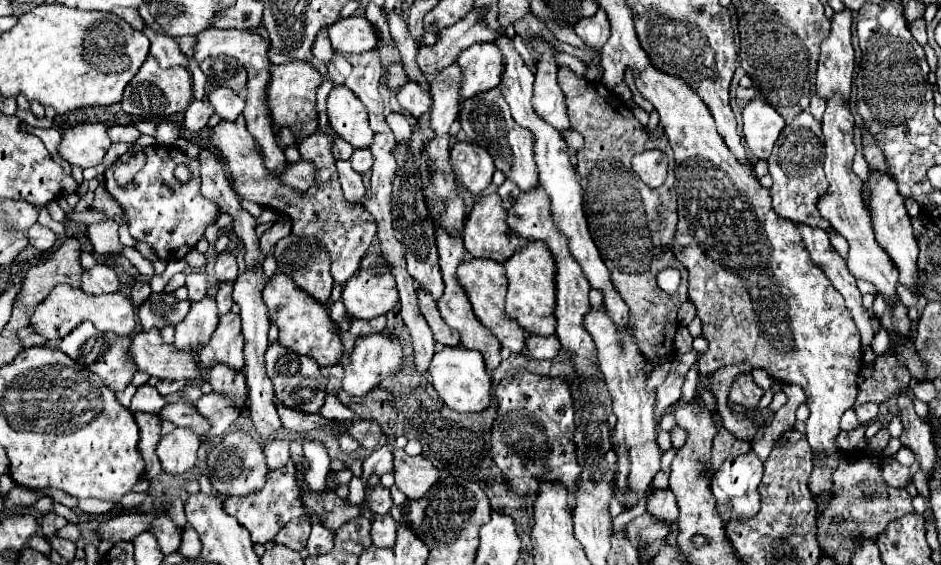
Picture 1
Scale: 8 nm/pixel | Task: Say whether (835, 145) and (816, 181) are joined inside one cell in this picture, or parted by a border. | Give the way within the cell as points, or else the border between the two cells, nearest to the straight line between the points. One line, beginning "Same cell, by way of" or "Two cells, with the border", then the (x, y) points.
Two cells, with the border (821, 122), (825, 140), (824, 172), (829, 182), (829, 192), (825, 197), (820, 198), (817, 207), (820, 214), (830, 222), (833, 230)

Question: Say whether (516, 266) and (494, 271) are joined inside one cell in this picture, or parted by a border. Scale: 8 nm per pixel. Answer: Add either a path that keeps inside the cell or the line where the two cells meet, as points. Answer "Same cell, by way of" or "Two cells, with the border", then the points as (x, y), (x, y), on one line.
Two cells, with the border (504, 263), (508, 279), (507, 294), (505, 295), (506, 314), (513, 318), (513, 320), (516, 320), (529, 335)

